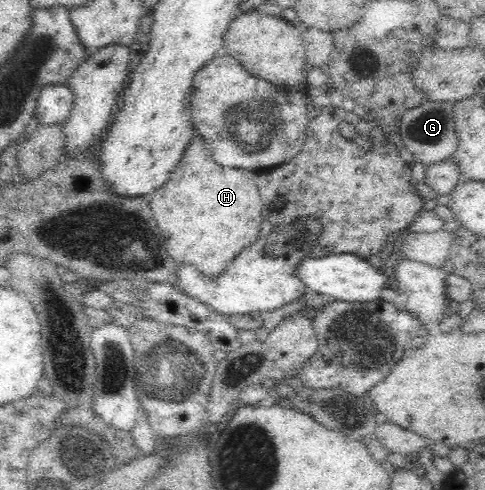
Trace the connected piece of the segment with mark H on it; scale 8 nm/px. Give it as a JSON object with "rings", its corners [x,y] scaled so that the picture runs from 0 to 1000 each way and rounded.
{"rings":[[[402,278],[386,294],[373,322],[375,327],[348,367],[307,400],[309,427],[315,445],[332,465],[334,480],[340,482],[342,508],[359,535],[365,541],[377,535],[396,539],[406,543],[406,551],[414,551],[412,557],[419,563],[447,567],[466,543],[472,543],[472,535],[480,535],[480,527],[497,514],[497,494],[505,506],[532,490],[530,478],[536,478],[534,465],[542,449],[538,441],[542,418],[528,378],[528,353],[460,341],[443,333],[433,294],[410,278]]]}

